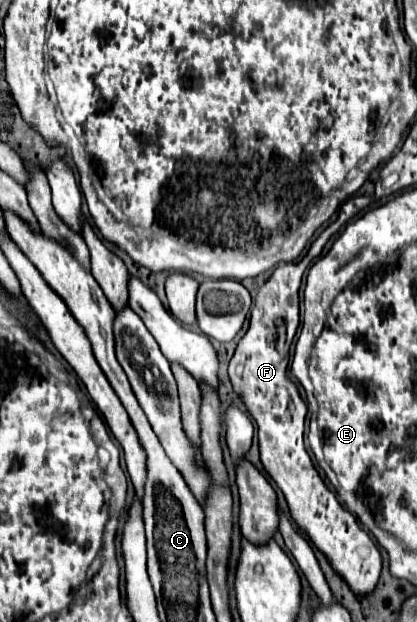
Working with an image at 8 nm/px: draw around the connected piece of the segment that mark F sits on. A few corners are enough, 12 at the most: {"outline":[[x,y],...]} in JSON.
{"outline":[[351,199],[305,258],[259,288],[229,380],[293,522],[355,594],[381,552],[303,446],[287,376],[301,278],[359,211]]}

